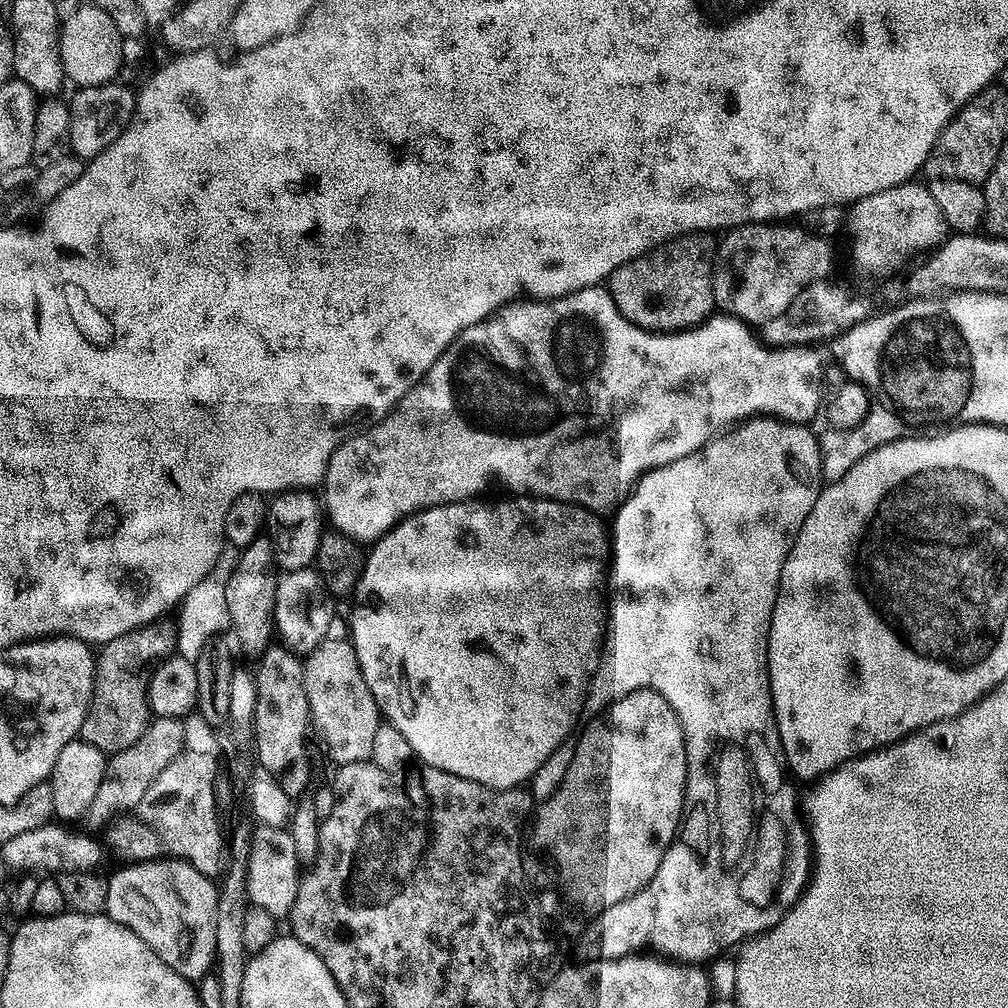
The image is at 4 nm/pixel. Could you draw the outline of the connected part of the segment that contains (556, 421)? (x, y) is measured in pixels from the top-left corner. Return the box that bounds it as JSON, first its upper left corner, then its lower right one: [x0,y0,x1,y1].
[322,286,822,542]

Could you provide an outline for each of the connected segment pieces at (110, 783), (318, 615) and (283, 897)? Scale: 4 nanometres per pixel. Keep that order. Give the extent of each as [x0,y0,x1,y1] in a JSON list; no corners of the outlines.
[[86,716,188,829],[272,567,332,654],[246,823,302,918]]

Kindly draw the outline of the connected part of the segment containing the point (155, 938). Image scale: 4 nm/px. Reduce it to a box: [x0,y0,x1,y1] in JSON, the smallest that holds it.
[104,858,218,982]

